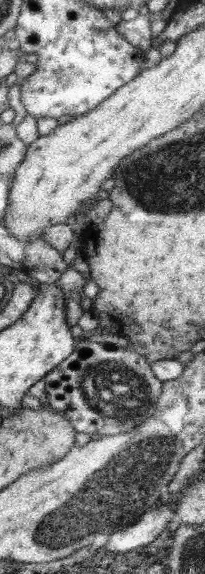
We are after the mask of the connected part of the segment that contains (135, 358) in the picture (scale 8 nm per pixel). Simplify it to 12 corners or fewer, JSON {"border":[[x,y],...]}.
{"border":[[79,338],[43,401],[91,440],[156,413],[138,352]]}

